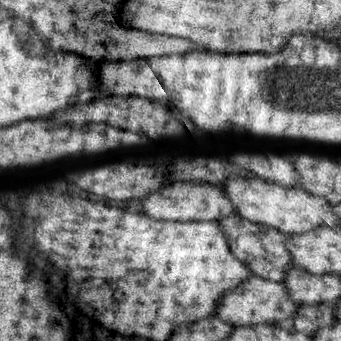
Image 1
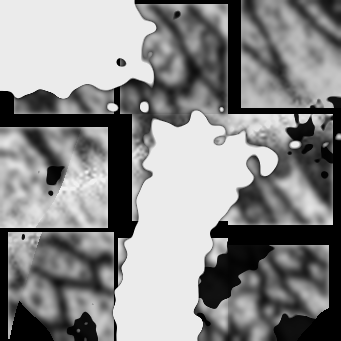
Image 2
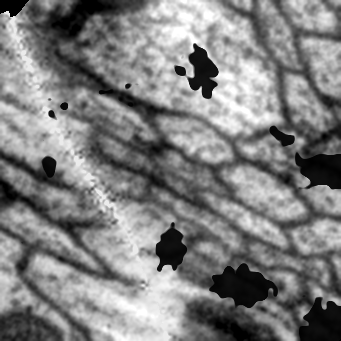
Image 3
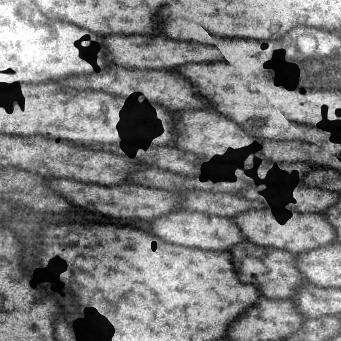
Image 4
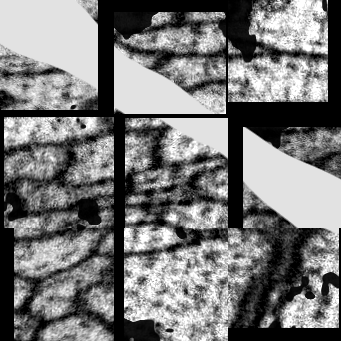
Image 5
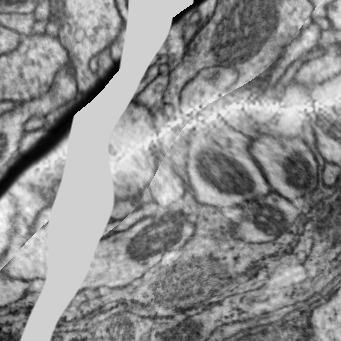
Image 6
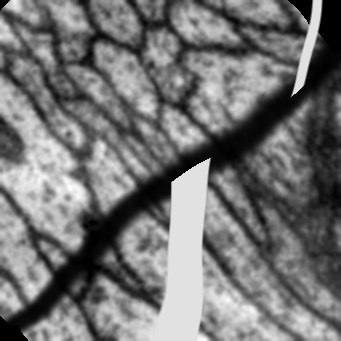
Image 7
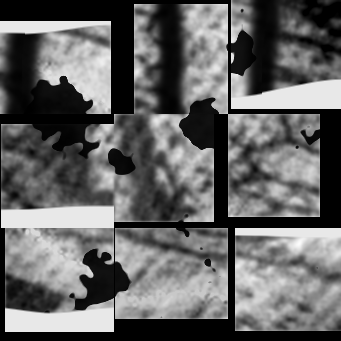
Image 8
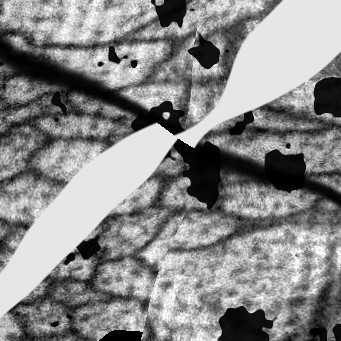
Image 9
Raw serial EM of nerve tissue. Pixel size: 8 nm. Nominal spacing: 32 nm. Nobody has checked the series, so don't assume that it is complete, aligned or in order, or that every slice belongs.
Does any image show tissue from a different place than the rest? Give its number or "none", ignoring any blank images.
6

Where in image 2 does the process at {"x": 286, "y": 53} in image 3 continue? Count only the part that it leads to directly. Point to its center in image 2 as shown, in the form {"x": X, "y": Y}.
{"x": 60, "y": 265}

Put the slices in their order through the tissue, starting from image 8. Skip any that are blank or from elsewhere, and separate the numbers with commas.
8, 5, 7, 4, 1, 9, 3, 2

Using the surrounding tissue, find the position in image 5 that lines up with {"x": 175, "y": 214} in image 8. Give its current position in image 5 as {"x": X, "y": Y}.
{"x": 293, "y": 265}

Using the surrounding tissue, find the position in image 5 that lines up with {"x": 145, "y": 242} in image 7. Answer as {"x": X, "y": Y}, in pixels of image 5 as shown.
{"x": 242, "y": 83}

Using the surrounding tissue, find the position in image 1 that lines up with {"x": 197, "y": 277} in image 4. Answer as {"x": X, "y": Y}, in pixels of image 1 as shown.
{"x": 193, "y": 250}

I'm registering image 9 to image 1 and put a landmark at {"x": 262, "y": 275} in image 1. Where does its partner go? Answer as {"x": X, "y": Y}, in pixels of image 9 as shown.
{"x": 118, "y": 257}

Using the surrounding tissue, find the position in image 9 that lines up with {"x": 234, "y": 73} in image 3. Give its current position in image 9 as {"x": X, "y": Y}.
{"x": 189, "y": 303}

